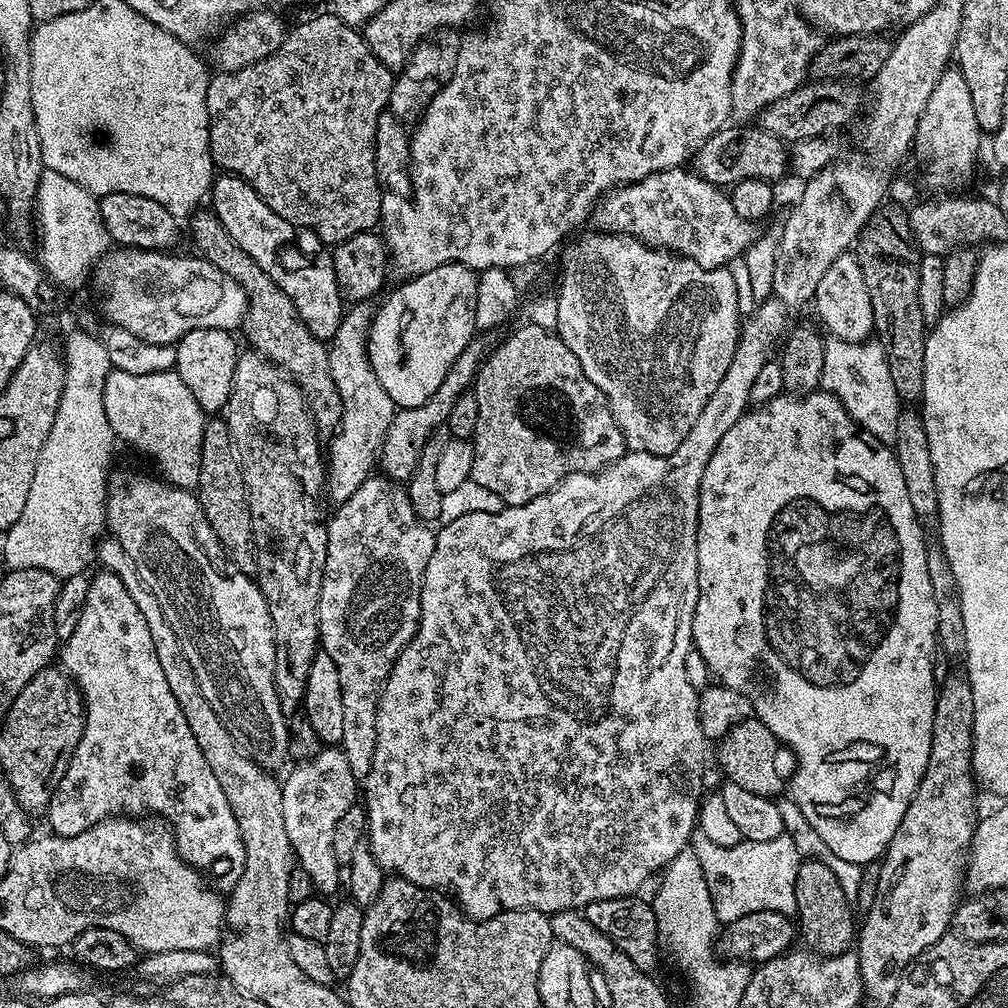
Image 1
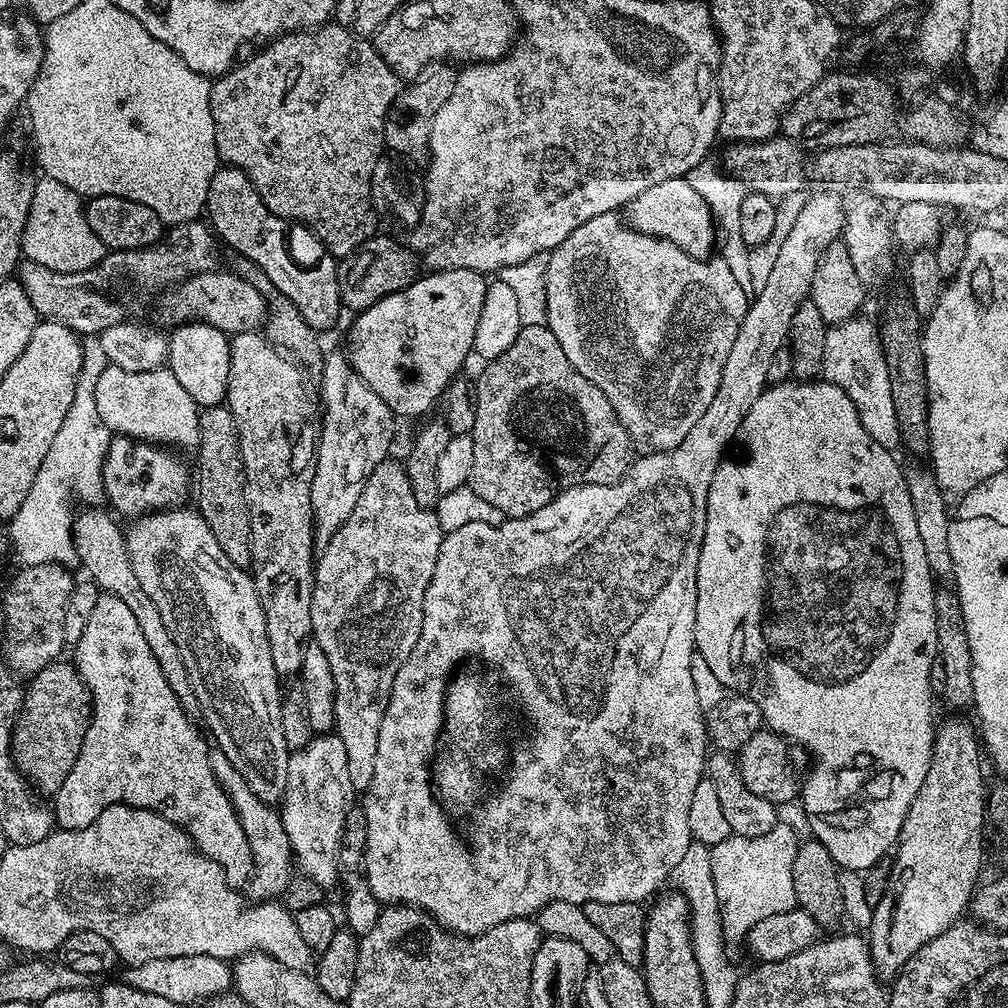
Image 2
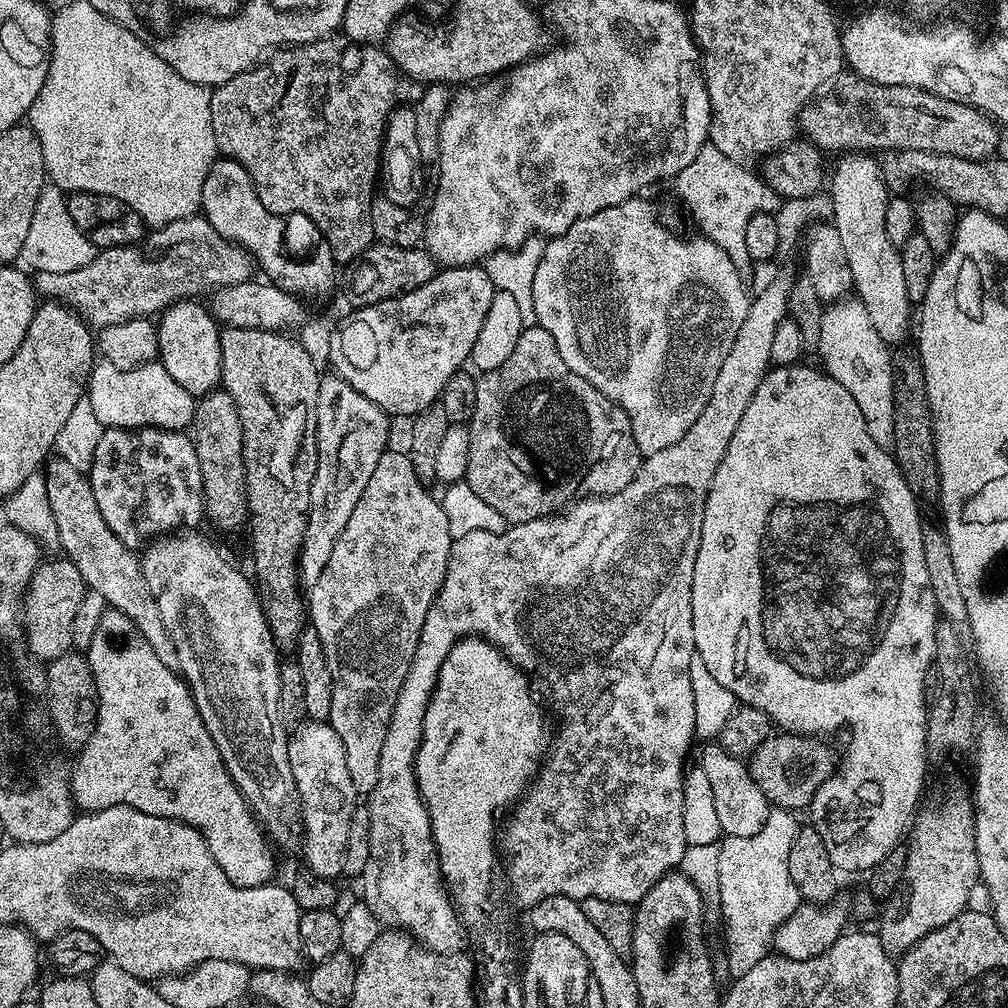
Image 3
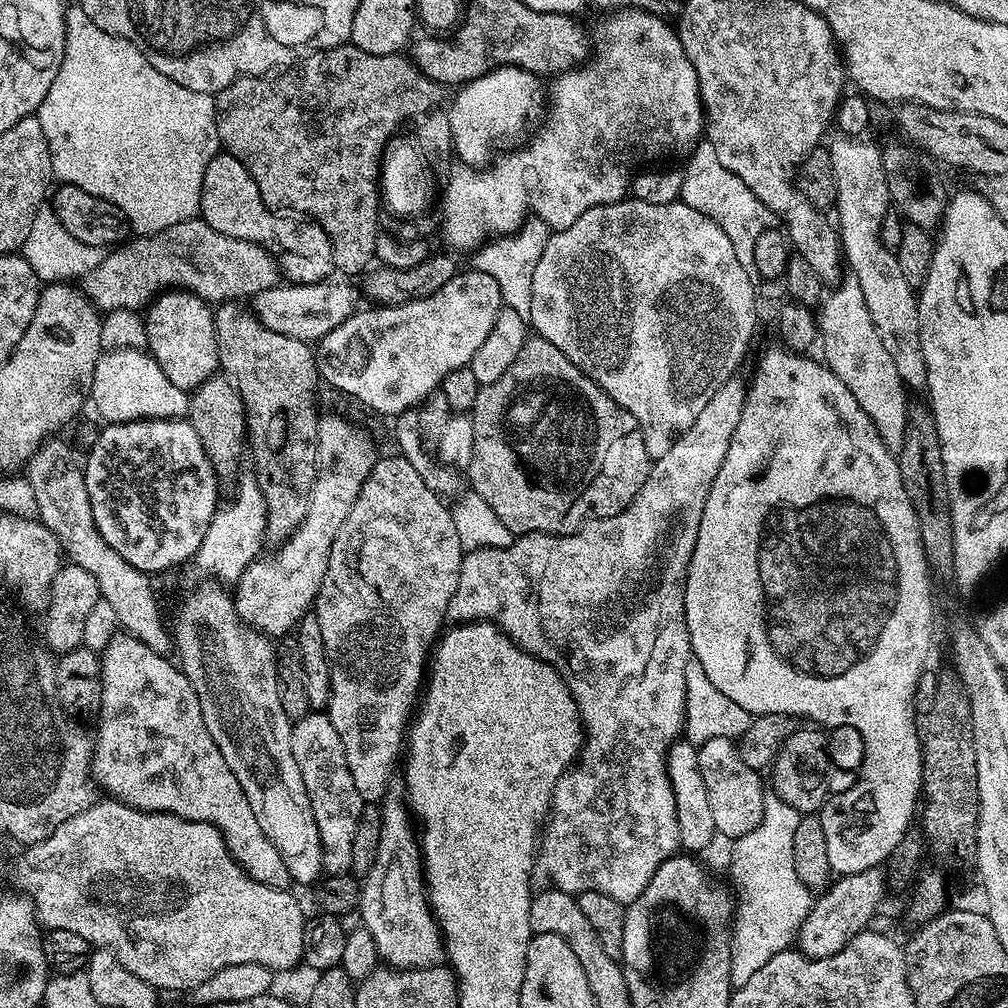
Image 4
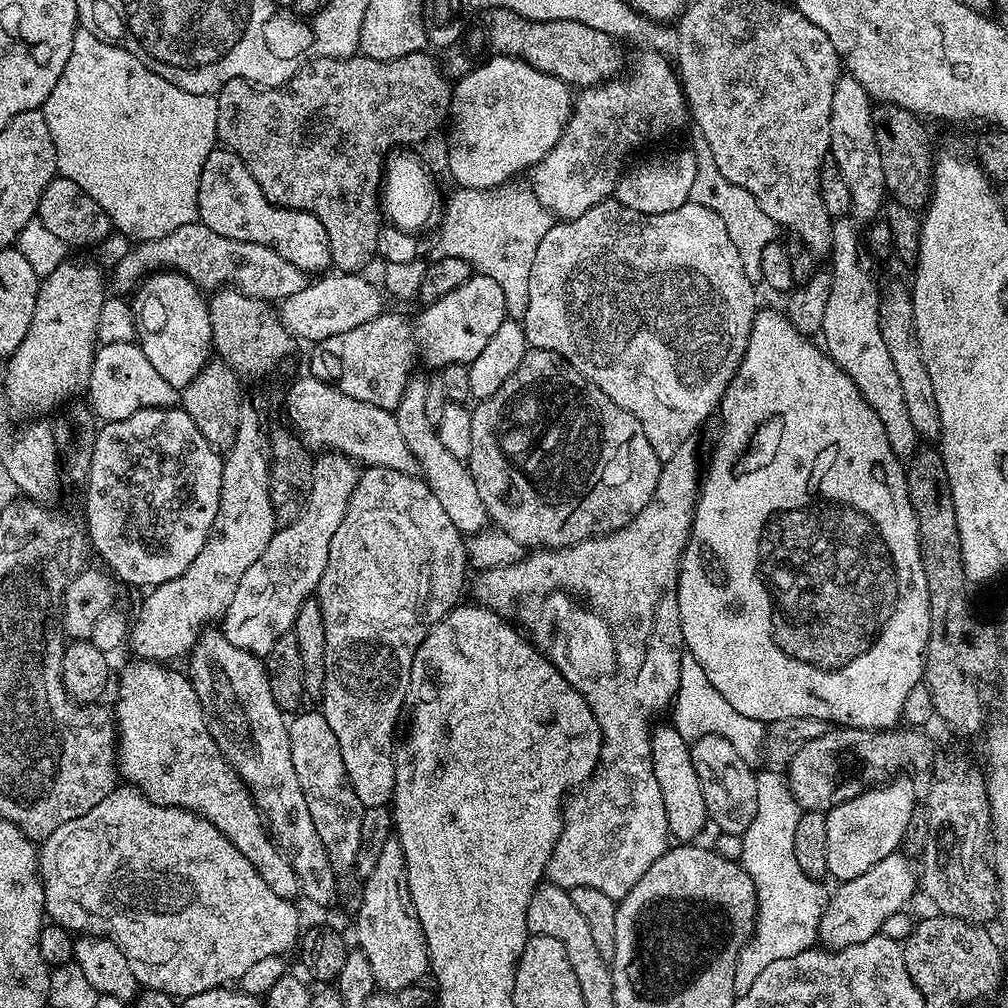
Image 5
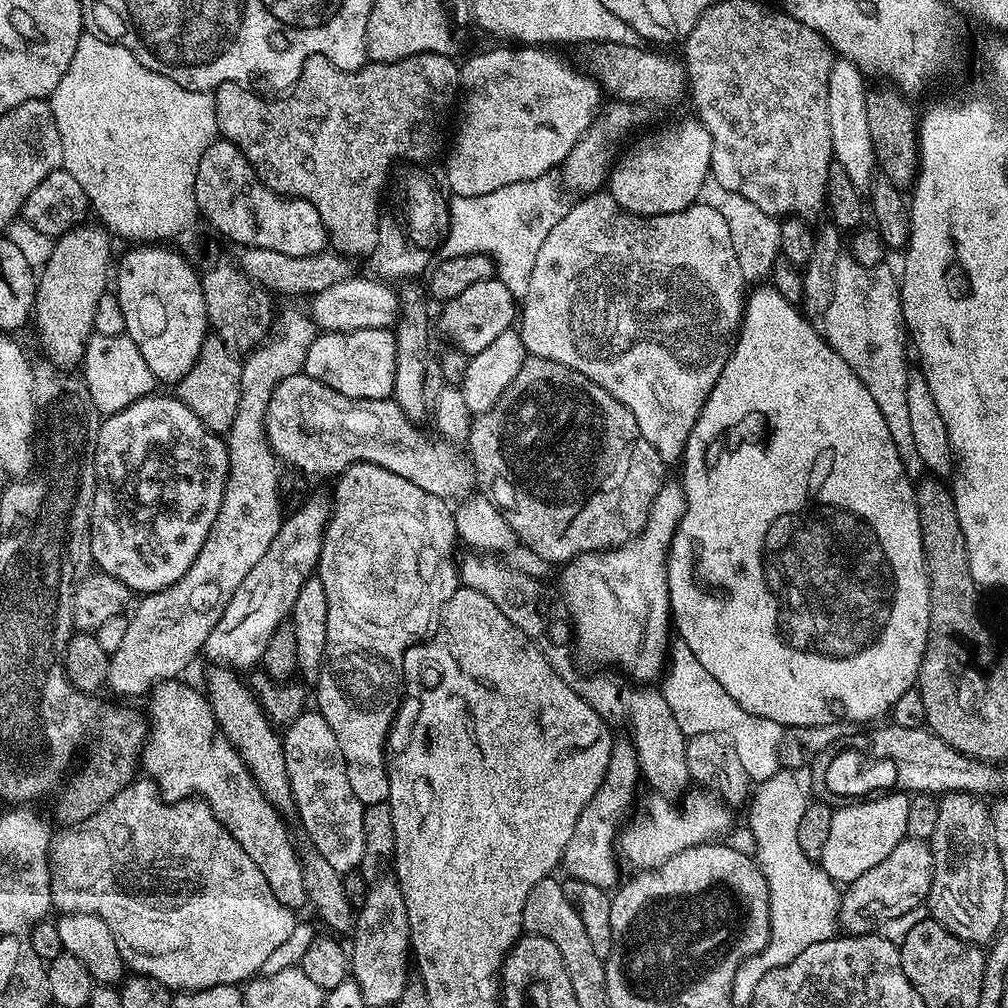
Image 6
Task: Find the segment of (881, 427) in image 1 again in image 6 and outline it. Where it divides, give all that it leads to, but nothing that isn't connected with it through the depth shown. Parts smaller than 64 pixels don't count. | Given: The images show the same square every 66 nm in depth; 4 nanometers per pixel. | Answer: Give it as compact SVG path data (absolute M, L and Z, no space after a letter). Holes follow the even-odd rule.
M842 254L835 267L834 294L822 317L822 335L828 345L862 378L862 386L870 390L878 410L882 410L882 418L886 418L886 426L890 430L890 438L894 438L894 446L898 446L898 454L902 458L904 468L909 476L916 478L925 471L922 458L918 458L918 450L914 447L914 437L910 431L910 417L906 407L906 386L910 375L910 367L904 362L904 344L906 348L906 332L902 327L904 315L900 312L900 285L898 276L888 266L871 268L860 264L850 254Z

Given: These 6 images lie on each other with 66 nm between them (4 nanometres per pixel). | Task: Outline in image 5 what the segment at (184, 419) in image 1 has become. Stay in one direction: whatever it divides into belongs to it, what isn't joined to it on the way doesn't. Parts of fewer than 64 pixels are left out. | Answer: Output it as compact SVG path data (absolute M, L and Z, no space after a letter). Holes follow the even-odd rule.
M114 342L97 347L86 396L93 413L101 421L107 422L130 418L130 414L143 408L171 408L177 403L178 390L170 386L170 382L166 382L158 370L154 370L146 354L142 354L139 344Z

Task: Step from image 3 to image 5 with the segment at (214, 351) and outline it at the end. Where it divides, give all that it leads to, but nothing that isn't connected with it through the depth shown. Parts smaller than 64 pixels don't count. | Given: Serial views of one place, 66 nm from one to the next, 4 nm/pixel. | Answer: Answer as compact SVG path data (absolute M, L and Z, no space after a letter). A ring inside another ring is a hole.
M161 270L140 281L131 293L130 303L136 319L136 339L142 354L177 390L194 382L198 370L213 355L212 327L205 293L180 272Z

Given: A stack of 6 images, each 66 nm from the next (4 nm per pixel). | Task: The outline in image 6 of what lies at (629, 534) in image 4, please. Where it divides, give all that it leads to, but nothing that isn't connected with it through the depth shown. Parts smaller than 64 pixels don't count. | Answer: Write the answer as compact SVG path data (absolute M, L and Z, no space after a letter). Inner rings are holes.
M672 482L664 483L658 490L658 494L654 498L654 502L650 506L650 514L643 532L639 532L632 540L619 544L616 548L605 548L603 552L588 552L584 556L577 556L574 560L569 560L567 564L559 569L560 572L560 588L565 592L564 600L572 607L572 624L576 627L576 644L582 651L588 652L597 644L598 647L604 648L604 660L608 664L617 664L622 671L628 676L633 676L636 682L652 682L652 680L661 675L665 671L666 661L670 656L670 639L668 640L668 628L670 632L670 621L672 618L672 603L670 602L670 594L668 593L668 551L672 545L674 534L678 530L678 526L682 522L682 514L684 513L684 485L683 483ZM617 739L612 745L610 766L606 770L602 786L598 786L594 798L590 798L590 802L582 810L582 814L574 826L574 834L570 838L570 842L564 851L562 868L563 871L568 871L567 875L571 877L571 879L581 880L582 882L591 882L594 886L607 888L609 890L617 887L616 854L618 856L618 833L622 828L620 823L623 822L624 815L631 810L632 803L636 800L636 787L641 787L641 784L642 777L640 775L640 762L636 757L635 747L633 747L627 739L625 739L625 741Z

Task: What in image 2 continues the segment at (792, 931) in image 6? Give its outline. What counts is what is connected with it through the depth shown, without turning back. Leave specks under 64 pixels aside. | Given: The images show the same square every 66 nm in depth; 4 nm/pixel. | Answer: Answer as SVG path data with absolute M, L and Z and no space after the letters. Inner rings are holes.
M778 822L772 827L770 834L762 834L762 838L730 835L722 842L711 845L710 870L714 870L714 890L718 894L725 945L743 945L750 929L762 922L762 918L770 918L770 914L782 914L797 907L794 894L794 858L797 843L798 835L796 836L795 830L784 822Z

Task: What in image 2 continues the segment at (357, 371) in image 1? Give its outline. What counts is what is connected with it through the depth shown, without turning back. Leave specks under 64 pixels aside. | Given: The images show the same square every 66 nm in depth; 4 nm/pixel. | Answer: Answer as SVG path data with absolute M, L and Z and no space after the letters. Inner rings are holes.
M343 351L332 352L323 357L322 367L319 369L320 392L322 397L322 423L320 425L320 440L316 443L316 469L310 490L312 503L312 521L316 523L316 548L322 550L330 542L334 534L350 518L350 513L358 502L358 494L362 494L362 486L366 486L366 478L374 474L374 466L389 459L392 439L396 436L397 417L392 415L390 406L362 382L362 378L352 369L347 355Z

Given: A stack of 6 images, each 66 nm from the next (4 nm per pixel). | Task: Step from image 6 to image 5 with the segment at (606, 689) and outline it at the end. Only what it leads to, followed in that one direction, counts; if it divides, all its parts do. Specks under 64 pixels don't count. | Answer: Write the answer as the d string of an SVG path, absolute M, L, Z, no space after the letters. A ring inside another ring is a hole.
M671 723L653 727L652 765L654 778L658 778L658 790L662 790L662 802L666 802L666 818L671 839L676 842L699 841L700 831L709 827L706 802L702 798L702 786L698 786L698 774L694 774L692 749L689 741L678 734Z

